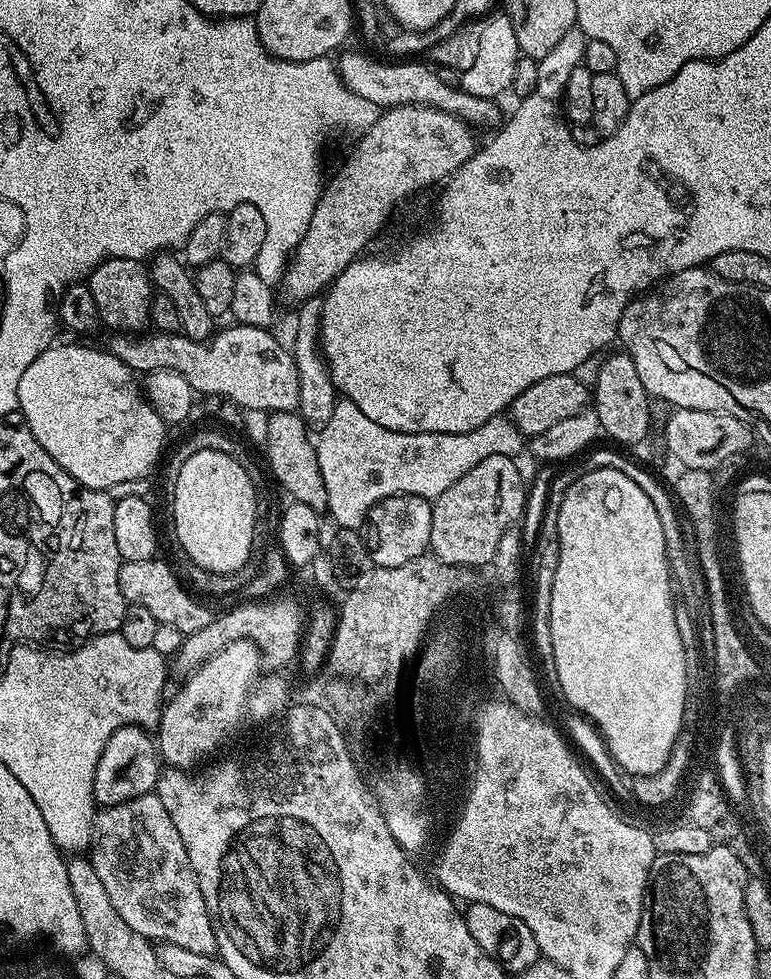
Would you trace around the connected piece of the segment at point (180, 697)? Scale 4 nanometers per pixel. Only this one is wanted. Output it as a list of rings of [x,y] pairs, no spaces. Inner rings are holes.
[[[251,640],[234,642],[199,665],[163,705],[158,725],[158,751],[163,763],[174,768],[195,769],[211,761],[217,755],[215,752],[239,732],[264,724],[276,715],[279,717],[290,704],[288,684],[280,674],[260,677],[260,668],[262,657]]]

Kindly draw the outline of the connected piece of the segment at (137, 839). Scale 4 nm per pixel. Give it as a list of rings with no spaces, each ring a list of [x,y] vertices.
[[[149,794],[118,802],[109,808],[101,807],[92,819],[90,859],[106,894],[110,894],[110,902],[114,902],[114,910],[122,914],[130,930],[142,934],[151,942],[171,942],[194,954],[217,955],[216,931],[206,898],[202,898],[186,846],[182,846],[182,834],[178,834],[174,822],[170,822],[170,814],[166,814],[166,806],[162,806],[159,796]]]

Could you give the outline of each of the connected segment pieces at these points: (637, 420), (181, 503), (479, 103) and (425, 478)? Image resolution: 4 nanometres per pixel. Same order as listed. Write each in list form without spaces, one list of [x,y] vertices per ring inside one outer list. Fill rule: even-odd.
[[[617,350],[613,356],[605,355],[600,361],[598,378],[594,387],[594,411],[598,414],[603,435],[620,444],[640,444],[648,436],[652,424],[652,408],[648,391],[634,370],[634,362],[627,352]]]
[[[198,450],[198,454],[190,454],[190,458],[186,458],[186,462],[182,462],[180,468],[175,469],[176,485],[172,488],[172,520],[176,523],[176,540],[183,552],[188,554],[190,558],[200,567],[204,567],[206,571],[214,572],[232,572],[238,570],[244,562],[246,562],[249,554],[252,552],[256,540],[256,492],[257,485],[252,483],[252,479],[248,477],[248,472],[234,458],[230,458],[230,454],[218,454],[218,450]]]
[[[364,52],[339,53],[338,71],[342,82],[354,94],[366,98],[366,102],[374,102],[377,108],[387,110],[397,108],[399,104],[421,104],[438,110],[446,110],[446,114],[454,114],[458,118],[471,124],[473,129],[495,129],[501,123],[499,103],[496,100],[478,98],[474,94],[466,94],[456,84],[442,82],[435,71],[420,62],[389,62],[384,60],[371,60]],[[392,63],[392,64],[387,64]]]
[[[347,398],[337,399],[330,422],[323,427],[314,440],[316,446],[316,457],[318,458],[318,470],[322,470],[322,482],[326,486],[326,498],[328,506],[327,515],[332,515],[332,520],[340,528],[360,528],[366,524],[369,510],[378,502],[382,502],[391,496],[417,496],[426,501],[434,501],[466,470],[474,470],[482,458],[490,458],[494,454],[503,456],[519,457],[519,452],[526,448],[526,437],[516,428],[516,423],[507,415],[501,414],[490,418],[478,430],[470,430],[462,434],[406,434],[398,430],[386,430],[386,426],[378,426],[371,418],[366,418],[354,402]]]

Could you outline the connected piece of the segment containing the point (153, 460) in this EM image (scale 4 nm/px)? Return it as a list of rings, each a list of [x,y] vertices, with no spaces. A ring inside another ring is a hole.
[[[56,342],[51,348],[38,354],[38,358],[34,358],[34,362],[30,362],[30,366],[26,366],[26,371],[22,373],[22,382],[18,382],[18,412],[30,426],[34,438],[38,438],[42,450],[46,450],[46,454],[50,454],[50,458],[54,458],[54,462],[58,462],[58,466],[62,466],[62,470],[66,470],[66,474],[70,474],[87,488],[107,490],[117,485],[118,482],[129,482],[131,479],[142,479],[149,475],[148,471],[160,460],[160,451],[164,448],[166,425],[164,419],[148,403],[147,395],[142,391],[141,381],[140,384],[136,381],[139,380],[137,373],[133,372],[131,368],[127,368],[113,352],[109,352],[103,347],[100,348],[83,348],[80,344]]]

